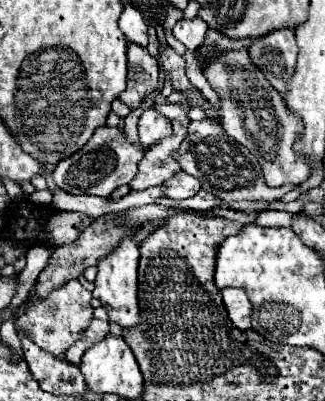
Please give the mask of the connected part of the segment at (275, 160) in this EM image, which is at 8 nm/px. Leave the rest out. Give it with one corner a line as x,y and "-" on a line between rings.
228,51
226,55
222,55
218,61
212,61
206,67
206,79
210,81
212,89
218,93
220,101
222,101
222,127
224,131
236,139
238,143
242,143
250,153
254,153
260,161
260,167
264,171
264,179
270,187
280,187
286,183
292,185
300,185
308,179
308,163
304,157
296,155
292,149
292,143
296,141
296,135
302,131
302,123
300,119
296,119
294,113
288,111
288,107
284,105
282,95
268,83
268,79
262,75
260,69
256,69
250,59
248,59
248,51

